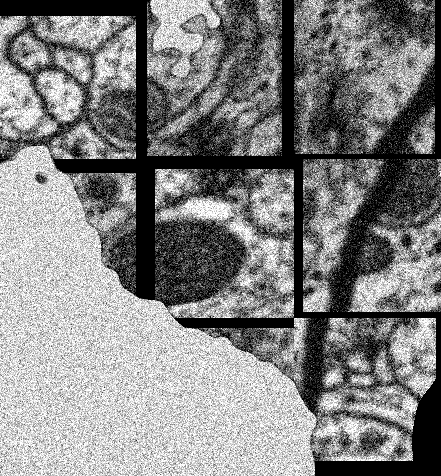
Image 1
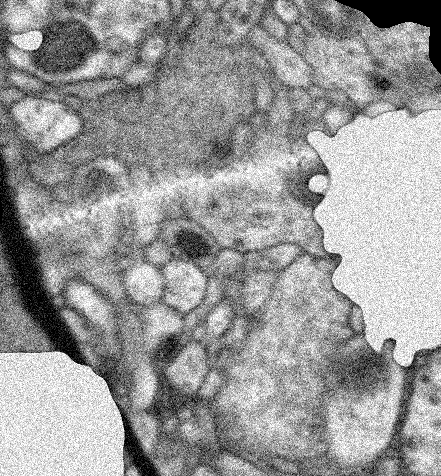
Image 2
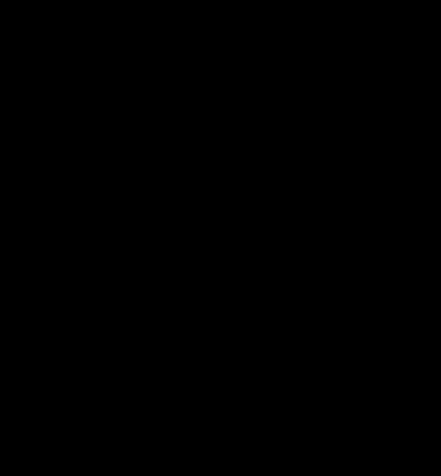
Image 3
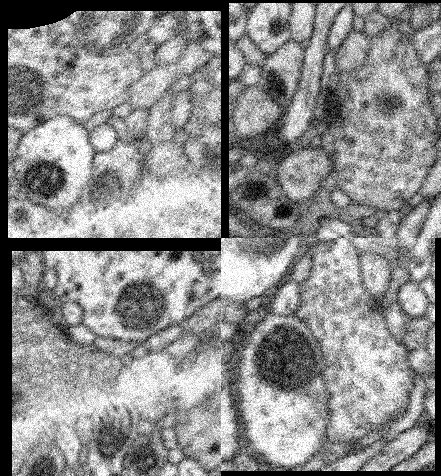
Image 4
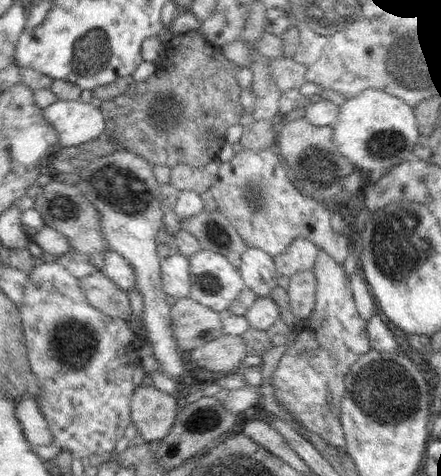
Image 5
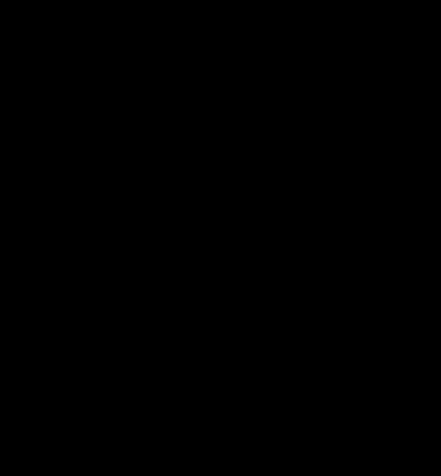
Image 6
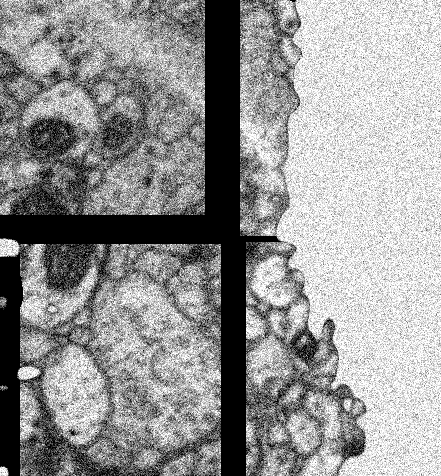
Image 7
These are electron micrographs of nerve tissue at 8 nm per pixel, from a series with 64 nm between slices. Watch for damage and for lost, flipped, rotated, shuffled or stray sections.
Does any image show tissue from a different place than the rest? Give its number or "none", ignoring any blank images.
1

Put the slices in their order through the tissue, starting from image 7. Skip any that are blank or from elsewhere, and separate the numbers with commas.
7, 2, 4, 5

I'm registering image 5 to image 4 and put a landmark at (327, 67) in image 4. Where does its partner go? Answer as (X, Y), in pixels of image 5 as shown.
(137, 314)

